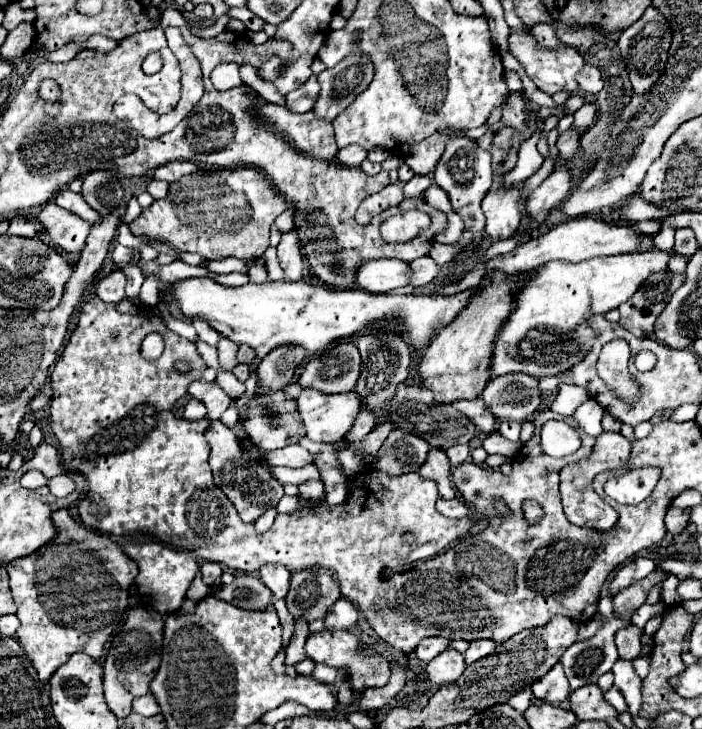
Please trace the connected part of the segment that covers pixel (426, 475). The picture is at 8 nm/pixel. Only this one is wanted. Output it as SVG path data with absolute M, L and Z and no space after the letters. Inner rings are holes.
M431 449L427 461L423 463L423 467L419 469L419 475L423 479L431 479L437 481L439 487L439 495L443 499L451 500L456 497L456 490L451 483L451 465L447 455L441 449Z

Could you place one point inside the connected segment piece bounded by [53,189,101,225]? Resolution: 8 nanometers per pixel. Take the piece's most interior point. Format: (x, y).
(73, 202)

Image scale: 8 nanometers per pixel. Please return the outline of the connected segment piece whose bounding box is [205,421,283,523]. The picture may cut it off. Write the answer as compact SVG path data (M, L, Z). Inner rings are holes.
M211 421L205 439L211 445L209 465L211 465L211 471L213 471L215 485L221 487L221 491L235 505L239 517L245 523L253 523L265 511L277 507L279 499L283 497L283 485L269 473L267 467L261 467L257 461L251 461L251 457L247 457L247 455L241 453L241 449L239 449L239 437L237 437L237 433L233 429L225 427L221 421ZM251 463L253 463L253 471L237 471L237 469L247 467Z

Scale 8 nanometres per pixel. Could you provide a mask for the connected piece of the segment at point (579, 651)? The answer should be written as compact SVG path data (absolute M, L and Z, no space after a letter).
M612 597L600 598L598 602L598 613L601 613L603 619L605 619L605 623L603 623L603 627L599 629L599 633L593 635L591 639L577 641L577 643L571 645L571 647L563 653L563 657L561 657L561 663L563 663L563 669L565 669L565 673L567 673L567 679L569 679L571 689L579 689L579 687L583 687L583 685L597 683L597 679L599 679L603 673L611 671L611 667L613 667L615 661L619 659L617 647L615 647L615 643L613 643L613 635L615 635L615 631L619 631L621 627L625 627L625 625L629 625L629 623L613 617Z

